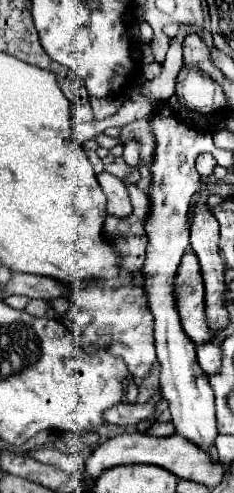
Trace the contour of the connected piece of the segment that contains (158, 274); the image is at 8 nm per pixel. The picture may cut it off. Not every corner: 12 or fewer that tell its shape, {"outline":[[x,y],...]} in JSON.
{"outline":[[151,117],[145,291],[175,433],[211,453],[215,397],[183,333],[173,275],[211,133]]}

